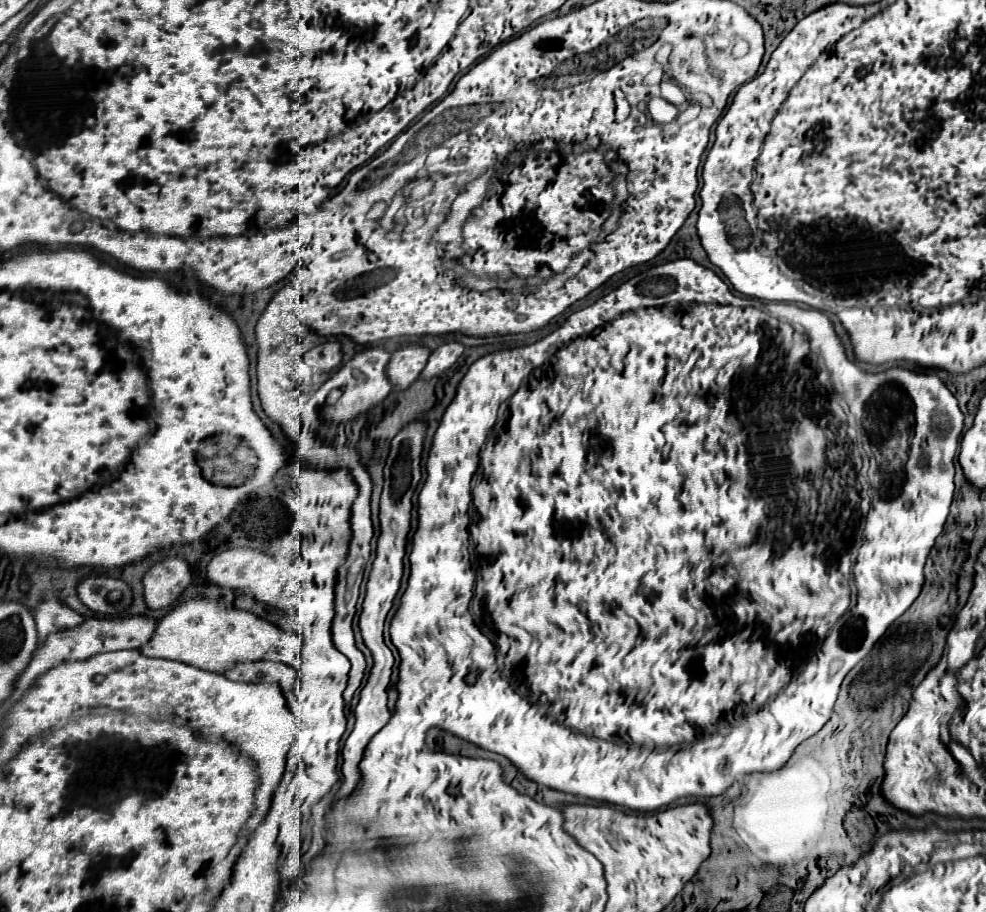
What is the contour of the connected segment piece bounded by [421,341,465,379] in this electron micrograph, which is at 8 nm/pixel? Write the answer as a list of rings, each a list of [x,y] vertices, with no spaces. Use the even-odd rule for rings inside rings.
[[[445,341],[445,343],[441,343],[431,353],[431,357],[429,357],[429,361],[427,361],[421,377],[429,379],[429,377],[441,375],[445,369],[449,369],[457,361],[457,357],[463,353],[463,349],[465,349],[465,345],[457,343],[457,341]]]

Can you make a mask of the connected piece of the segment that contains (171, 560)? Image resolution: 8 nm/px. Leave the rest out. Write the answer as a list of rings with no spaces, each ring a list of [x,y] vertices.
[[[171,555],[161,559],[143,577],[147,607],[151,609],[169,607],[189,583],[191,583],[191,569],[183,557]]]

